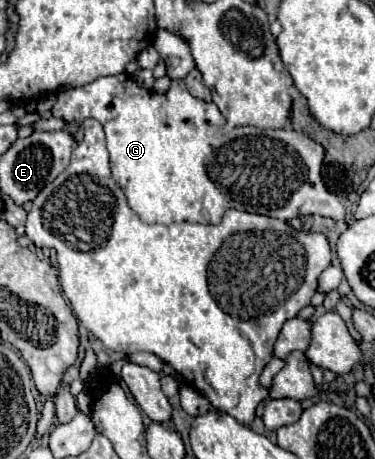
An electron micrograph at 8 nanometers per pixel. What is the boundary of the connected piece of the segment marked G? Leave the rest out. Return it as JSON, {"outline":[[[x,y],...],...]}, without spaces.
{"outline":[[[118,74],[118,76],[104,76],[104,78],[96,78],[90,84],[84,84],[80,88],[72,88],[68,92],[58,94],[56,104],[52,106],[52,114],[64,118],[66,122],[72,120],[86,120],[86,118],[96,118],[106,132],[106,144],[108,144],[108,152],[110,152],[110,170],[114,180],[120,184],[120,188],[124,190],[126,198],[128,198],[128,206],[134,210],[134,214],[138,214],[144,222],[148,224],[174,224],[174,222],[200,222],[200,224],[220,224],[220,218],[224,216],[226,210],[236,208],[236,210],[246,210],[252,214],[264,214],[264,216],[274,216],[280,220],[292,220],[294,216],[300,214],[320,214],[320,216],[328,216],[334,220],[344,220],[344,204],[338,200],[336,194],[328,192],[328,188],[322,182],[322,160],[324,160],[324,148],[310,140],[308,136],[296,132],[296,130],[262,130],[262,128],[254,128],[254,126],[240,126],[236,130],[230,132],[222,132],[224,128],[224,116],[220,114],[218,106],[214,102],[204,102],[200,98],[194,98],[188,90],[184,80],[172,80],[172,86],[168,92],[158,94],[154,90],[146,90],[140,88],[128,74]]]}

